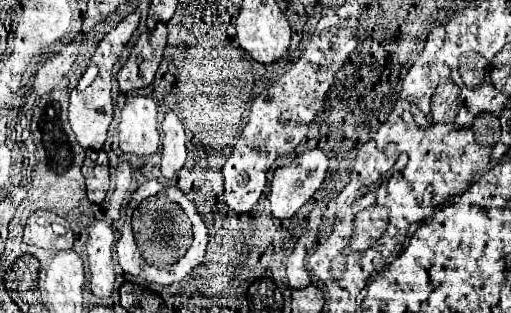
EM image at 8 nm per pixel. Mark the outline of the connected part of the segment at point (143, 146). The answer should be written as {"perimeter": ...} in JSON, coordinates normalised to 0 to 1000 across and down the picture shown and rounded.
{"perimeter":[[[254,310],[235,367],[235,476],[258,495],[297,495],[313,470],[305,329],[297,310]]]}

